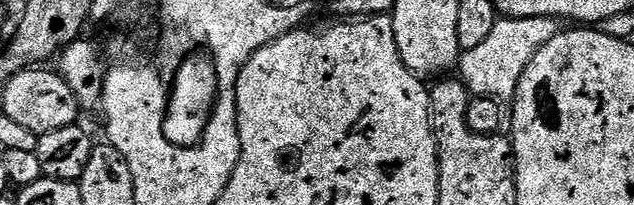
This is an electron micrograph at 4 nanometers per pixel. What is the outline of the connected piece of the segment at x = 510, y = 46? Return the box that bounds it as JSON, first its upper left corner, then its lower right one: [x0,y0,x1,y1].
[456,17,559,105]

